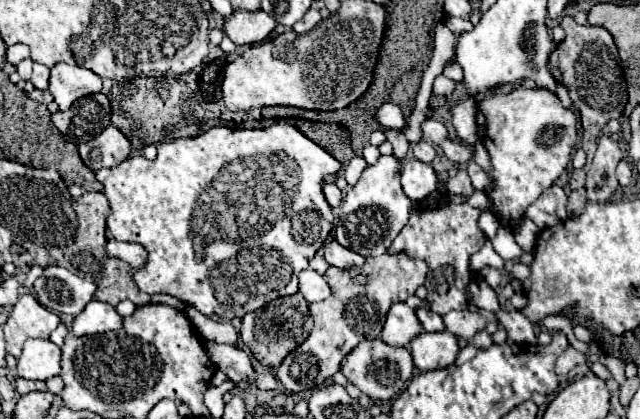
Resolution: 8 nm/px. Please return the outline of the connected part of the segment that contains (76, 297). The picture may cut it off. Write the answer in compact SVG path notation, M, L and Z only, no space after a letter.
M46 267L36 279L34 289L38 293L38 301L46 309L76 317L94 299L96 283L78 277L64 267Z

